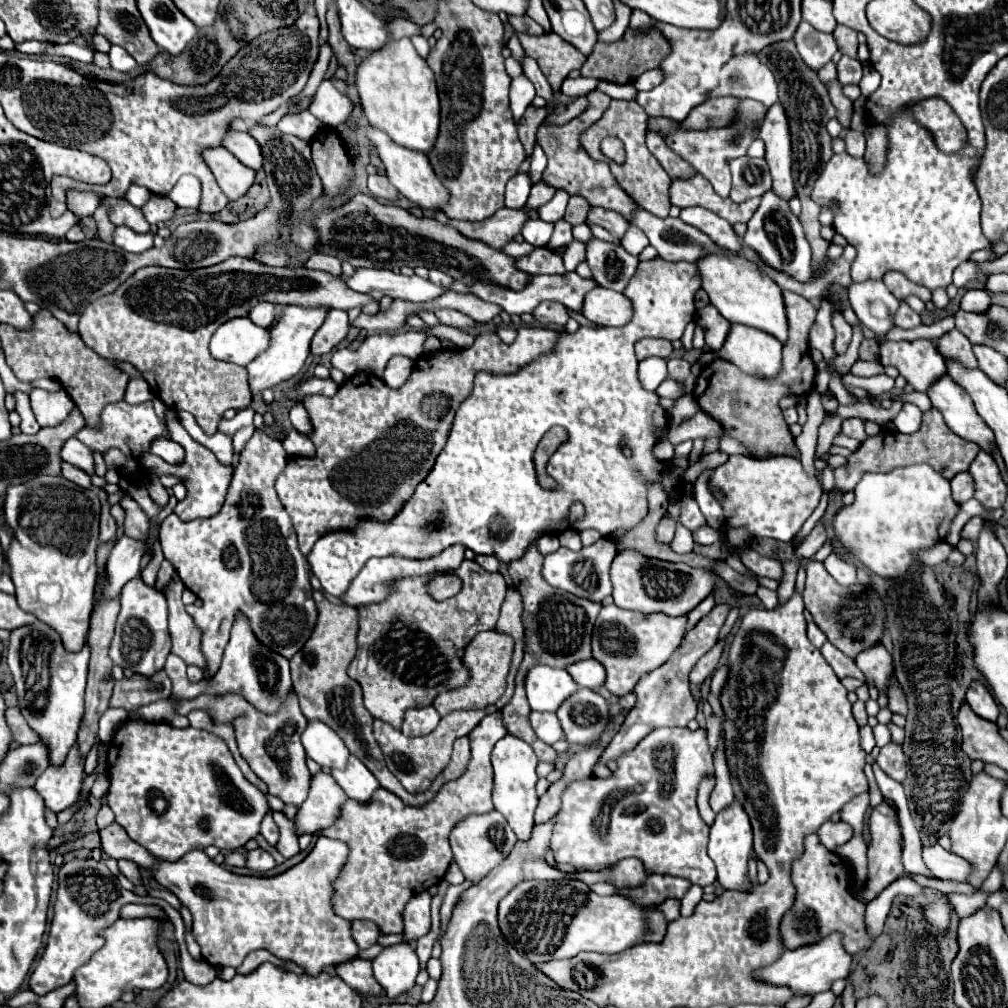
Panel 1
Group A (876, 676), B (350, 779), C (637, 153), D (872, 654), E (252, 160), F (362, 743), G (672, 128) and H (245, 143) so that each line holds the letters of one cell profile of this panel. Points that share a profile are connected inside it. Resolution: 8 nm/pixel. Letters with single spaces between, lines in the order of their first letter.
A D
B
C
E H
F
G

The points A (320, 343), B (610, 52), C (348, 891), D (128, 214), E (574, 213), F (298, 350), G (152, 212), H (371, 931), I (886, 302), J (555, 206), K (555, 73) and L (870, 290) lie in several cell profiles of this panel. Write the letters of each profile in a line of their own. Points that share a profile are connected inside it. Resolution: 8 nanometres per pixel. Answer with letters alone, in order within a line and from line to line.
A
B
C
D
E
F
G
H
I L
J
K

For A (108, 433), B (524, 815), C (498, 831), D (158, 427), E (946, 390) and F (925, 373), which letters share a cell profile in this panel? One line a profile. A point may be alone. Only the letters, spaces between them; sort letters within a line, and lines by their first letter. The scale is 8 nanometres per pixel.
A D
B
C
E
F

